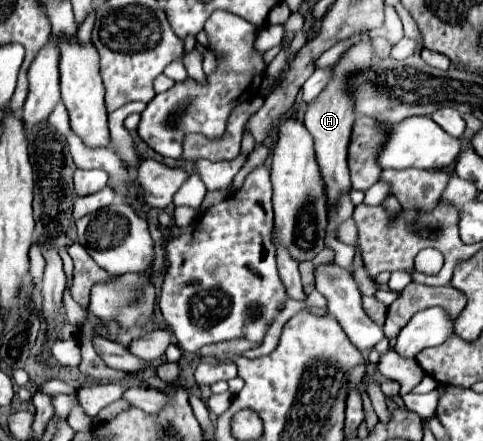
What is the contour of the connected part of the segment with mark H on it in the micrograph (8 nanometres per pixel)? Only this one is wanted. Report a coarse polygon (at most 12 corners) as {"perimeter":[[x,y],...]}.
{"perimeter":[[368,42],[352,46],[332,82],[308,104],[328,208],[352,190],[346,154],[356,114],[346,74],[370,66]]}

